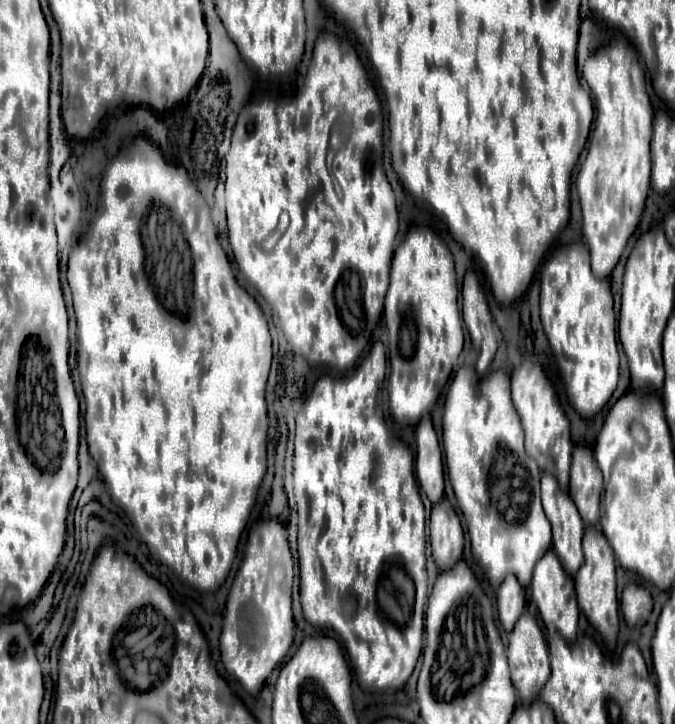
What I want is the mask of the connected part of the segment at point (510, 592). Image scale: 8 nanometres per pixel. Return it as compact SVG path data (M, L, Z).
M507 576L503 580L497 592L497 608L499 608L499 620L503 628L509 632L525 608L525 588L517 584L517 576Z

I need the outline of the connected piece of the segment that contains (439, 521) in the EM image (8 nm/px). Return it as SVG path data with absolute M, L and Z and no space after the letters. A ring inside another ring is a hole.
M449 500L433 504L429 518L429 536L433 558L439 570L451 568L463 554L463 526Z

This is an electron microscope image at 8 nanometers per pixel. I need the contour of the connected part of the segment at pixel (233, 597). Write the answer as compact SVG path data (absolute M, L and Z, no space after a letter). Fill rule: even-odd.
M269 518L249 530L245 556L233 580L223 612L221 658L227 672L241 682L249 694L257 694L265 678L285 658L293 644L293 554L283 522Z

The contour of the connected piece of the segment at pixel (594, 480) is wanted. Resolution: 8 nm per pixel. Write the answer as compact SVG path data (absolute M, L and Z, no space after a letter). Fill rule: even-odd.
M587 446L573 448L571 482L569 492L579 508L585 526L597 526L599 522L599 498L601 498L601 470L593 460L593 452Z

